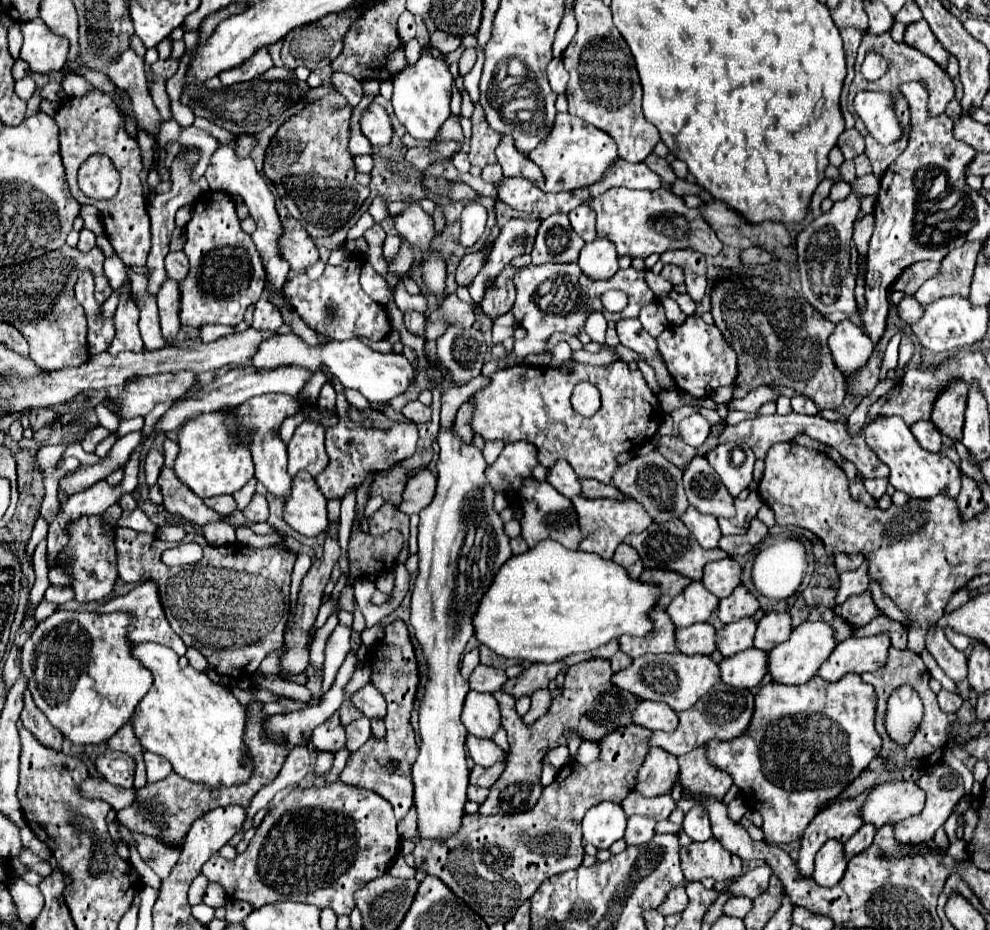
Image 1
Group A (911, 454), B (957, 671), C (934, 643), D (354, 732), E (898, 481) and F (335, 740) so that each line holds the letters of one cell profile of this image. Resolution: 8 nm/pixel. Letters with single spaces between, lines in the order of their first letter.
A E
B C
D
F

